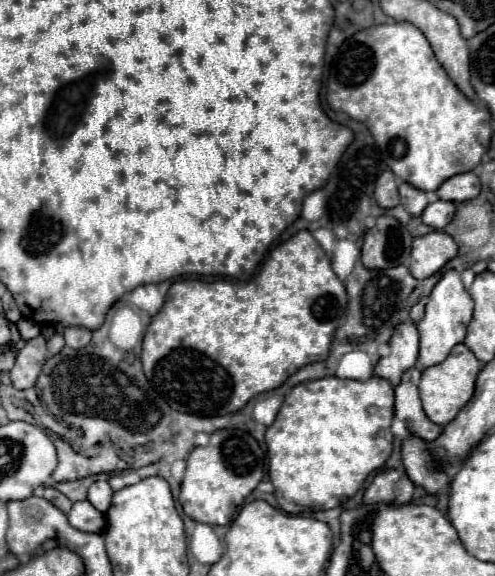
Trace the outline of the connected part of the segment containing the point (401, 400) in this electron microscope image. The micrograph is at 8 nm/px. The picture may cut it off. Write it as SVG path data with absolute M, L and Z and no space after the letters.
M418 365L404 371L402 381L398 383L398 387L394 387L396 391L394 415L406 423L410 433L422 437L424 441L434 441L442 433L442 427L432 423L422 409L422 403L418 397L420 375L422 375L422 369Z

